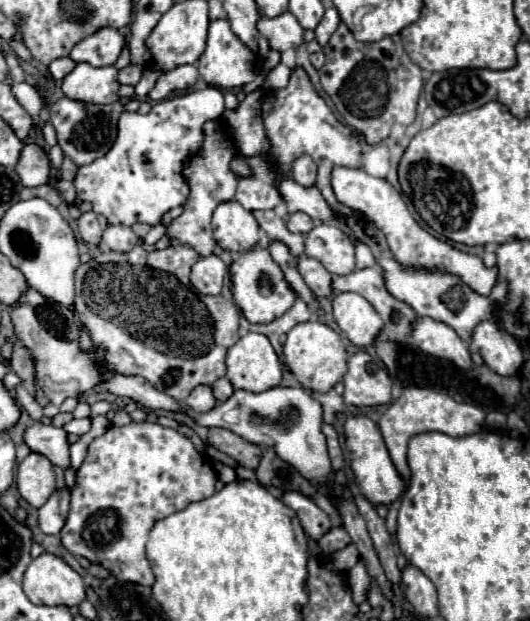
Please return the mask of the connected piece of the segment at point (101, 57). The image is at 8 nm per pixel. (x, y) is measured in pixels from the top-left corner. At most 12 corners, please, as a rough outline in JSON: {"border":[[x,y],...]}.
{"border":[[103,27],[79,41],[71,59],[113,65],[125,37]]}

